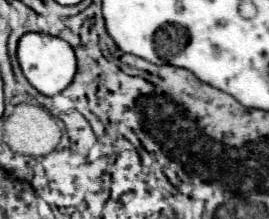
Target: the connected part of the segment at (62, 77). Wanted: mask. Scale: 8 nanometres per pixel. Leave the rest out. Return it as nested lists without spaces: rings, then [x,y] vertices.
[[[26,33],[18,41],[18,63],[20,63],[24,77],[42,95],[58,95],[60,91],[64,91],[72,83],[72,79],[76,75],[74,49],[64,39],[44,35],[44,33]]]

